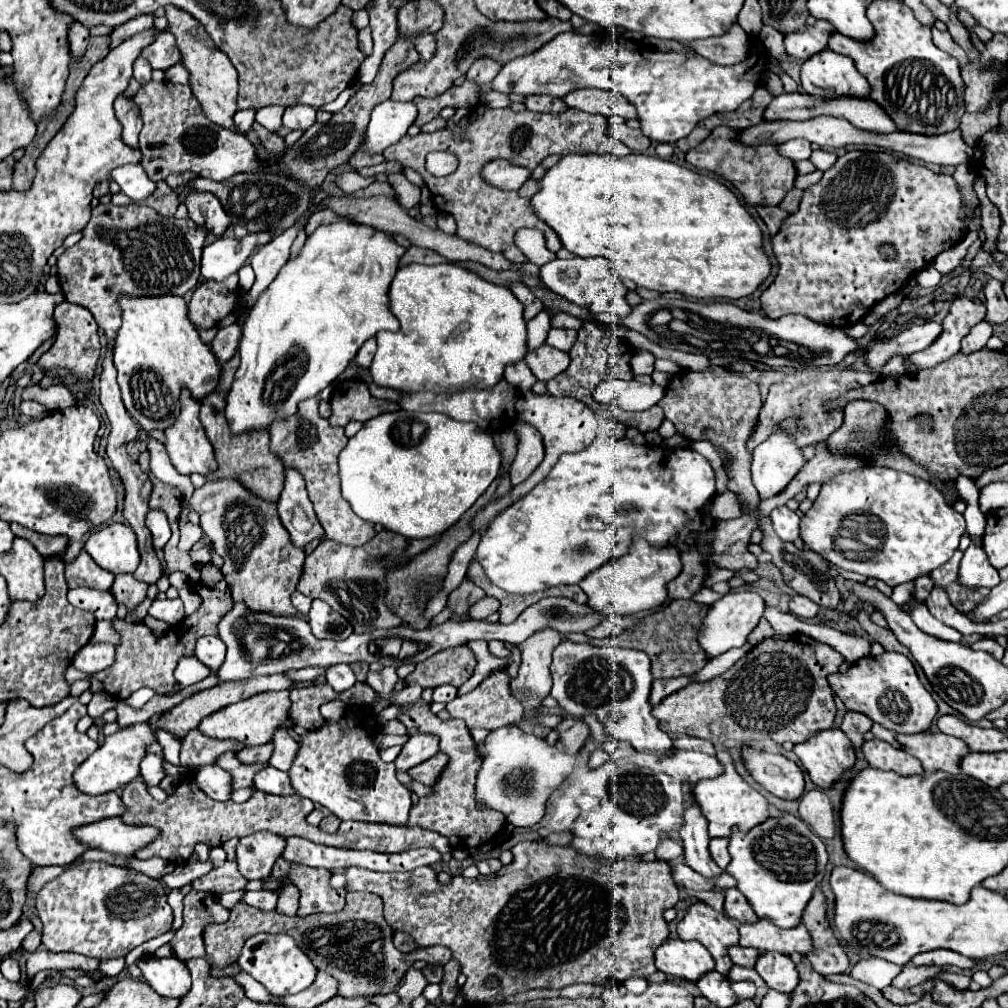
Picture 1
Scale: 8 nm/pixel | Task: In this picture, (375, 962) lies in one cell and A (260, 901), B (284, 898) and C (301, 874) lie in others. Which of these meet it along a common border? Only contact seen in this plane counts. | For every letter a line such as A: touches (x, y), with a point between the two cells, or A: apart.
A: touches (257, 907)
B: touches (285, 913)
C: touches (325, 912)

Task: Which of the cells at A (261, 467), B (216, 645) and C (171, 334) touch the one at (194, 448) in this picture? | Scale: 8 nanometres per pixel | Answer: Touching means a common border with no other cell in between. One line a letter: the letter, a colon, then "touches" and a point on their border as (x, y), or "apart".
A: touches (207, 439)
B: apart
C: touches (179, 403)

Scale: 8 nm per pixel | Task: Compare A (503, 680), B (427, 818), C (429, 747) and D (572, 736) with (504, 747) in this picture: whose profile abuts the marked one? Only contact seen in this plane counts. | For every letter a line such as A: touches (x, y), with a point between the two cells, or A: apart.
A: touches (502, 725)
B: touches (475, 790)
C: apart
D: touches (564, 749)

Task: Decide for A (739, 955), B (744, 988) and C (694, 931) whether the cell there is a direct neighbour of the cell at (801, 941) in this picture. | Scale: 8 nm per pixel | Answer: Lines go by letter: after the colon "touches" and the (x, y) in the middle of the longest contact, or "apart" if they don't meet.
A: touches (751, 947)
B: apart
C: touches (738, 933)

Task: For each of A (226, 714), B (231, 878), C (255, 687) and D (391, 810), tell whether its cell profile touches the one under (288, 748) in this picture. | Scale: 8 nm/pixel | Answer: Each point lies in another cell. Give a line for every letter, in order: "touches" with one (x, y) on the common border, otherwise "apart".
A: touches (277, 728)
B: apart
C: apart
D: touches (295, 753)

